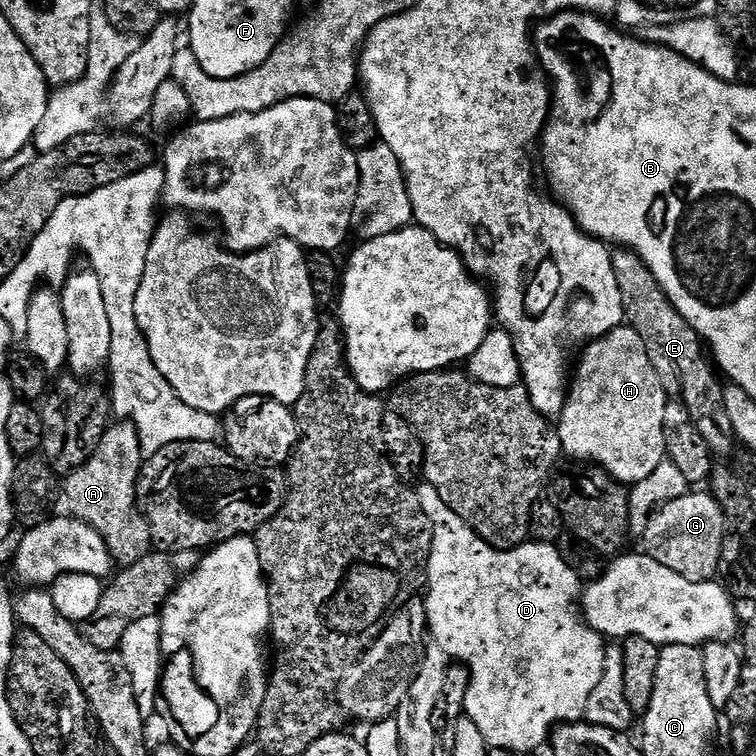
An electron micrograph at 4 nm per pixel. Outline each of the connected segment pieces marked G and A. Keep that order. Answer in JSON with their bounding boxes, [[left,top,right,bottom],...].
[[642,490,725,582],[62,422,153,566]]

